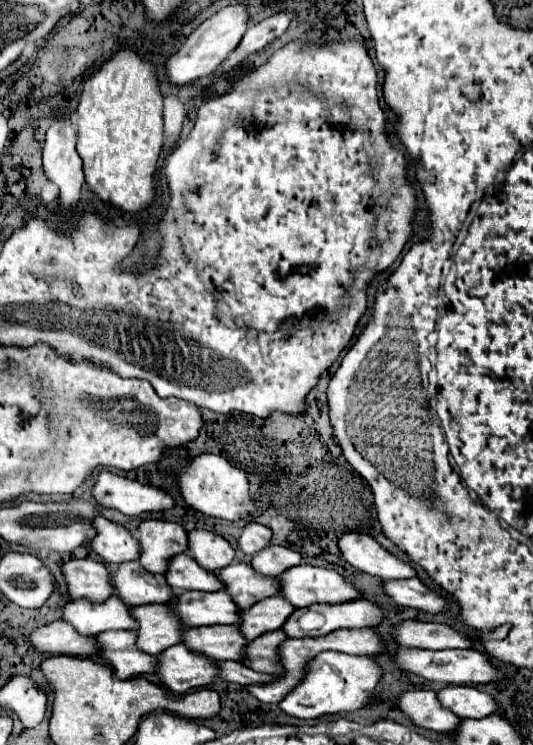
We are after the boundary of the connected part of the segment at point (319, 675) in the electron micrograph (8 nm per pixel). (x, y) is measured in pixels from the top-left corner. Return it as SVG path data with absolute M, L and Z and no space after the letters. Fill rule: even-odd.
M325 651L309 663L305 679L279 703L279 707L287 715L297 719L317 719L323 715L353 713L375 701L381 675L383 669L371 657L355 657L355 655Z

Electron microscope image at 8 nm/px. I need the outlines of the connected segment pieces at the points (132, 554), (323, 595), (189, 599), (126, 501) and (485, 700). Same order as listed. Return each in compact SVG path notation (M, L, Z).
M105 517L95 519L97 537L89 547L107 563L125 563L139 559L139 541L123 525L113 523Z
M297 565L279 575L279 579L283 585L281 595L295 607L309 607L313 603L339 605L363 597L363 591L351 579L327 567Z
M185 591L179 593L177 603L169 605L183 621L191 627L203 625L239 625L241 609L233 605L233 597L225 591L203 593L203 591Z
M109 471L99 473L91 493L101 505L107 505L109 509L117 509L131 517L175 507L175 499L169 495L167 489L141 485L139 481L113 475Z
M449 685L437 693L443 707L451 709L461 719L481 719L497 711L497 701L485 691L469 685Z

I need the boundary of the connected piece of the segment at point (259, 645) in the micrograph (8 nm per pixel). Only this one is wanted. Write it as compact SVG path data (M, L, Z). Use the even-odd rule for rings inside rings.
M285 631L265 633L263 637L251 641L243 665L269 675L285 673L285 669L281 669L281 661L277 661L277 645L281 645L281 641L285 641Z

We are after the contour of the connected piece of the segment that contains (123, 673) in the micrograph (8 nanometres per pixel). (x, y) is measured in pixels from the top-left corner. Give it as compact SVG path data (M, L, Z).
M105 631L99 633L97 639L101 645L101 657L117 671L119 679L155 673L153 665L157 665L157 657L137 649L137 633Z

